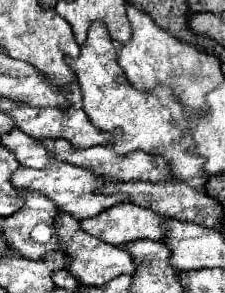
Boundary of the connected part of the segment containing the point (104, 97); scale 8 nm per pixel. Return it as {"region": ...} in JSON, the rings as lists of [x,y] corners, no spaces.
{"region":[[[93,23],[87,41],[81,47],[81,55],[77,59],[71,59],[71,69],[77,75],[77,83],[81,87],[83,95],[83,111],[91,119],[95,127],[99,127],[105,133],[113,133],[113,129],[119,129],[119,135],[113,135],[113,143],[109,147],[117,155],[129,155],[133,151],[145,151],[151,155],[161,155],[169,163],[169,171],[175,179],[189,183],[195,189],[203,189],[207,175],[203,171],[205,159],[199,157],[193,151],[193,139],[189,133],[187,119],[183,115],[183,107],[175,101],[171,89],[157,87],[151,93],[143,93],[131,87],[127,81],[123,69],[117,63],[117,51],[107,35],[107,29],[103,23]]]}

